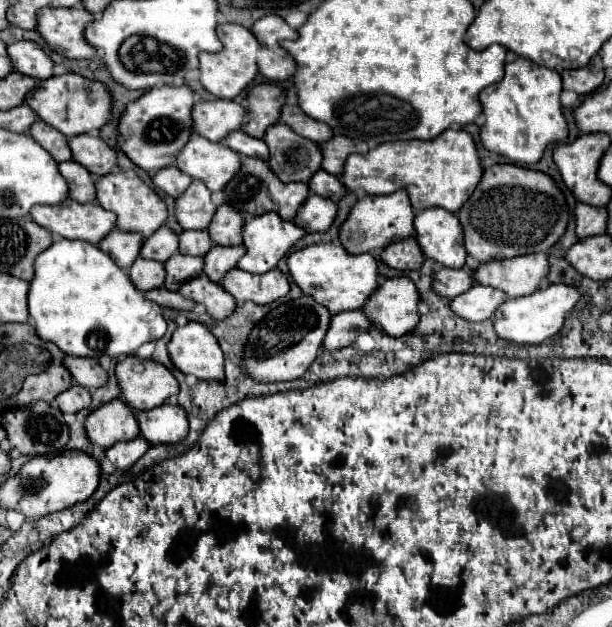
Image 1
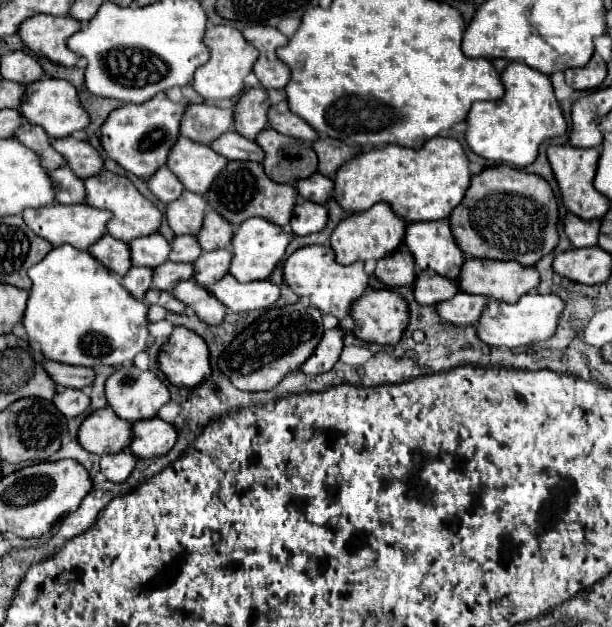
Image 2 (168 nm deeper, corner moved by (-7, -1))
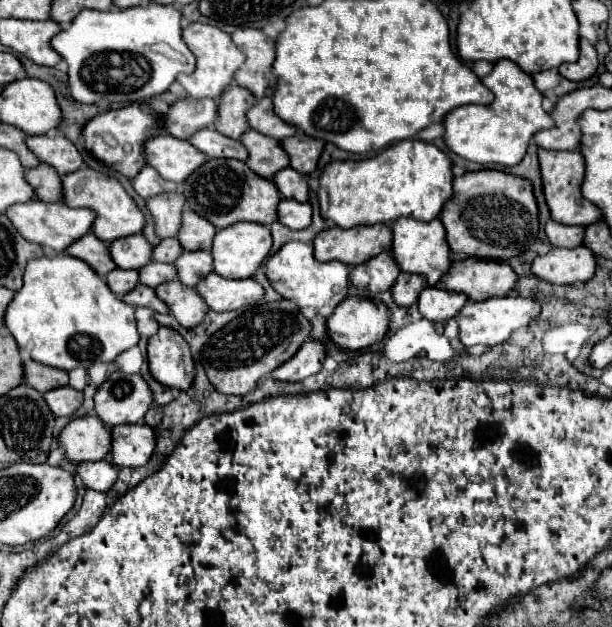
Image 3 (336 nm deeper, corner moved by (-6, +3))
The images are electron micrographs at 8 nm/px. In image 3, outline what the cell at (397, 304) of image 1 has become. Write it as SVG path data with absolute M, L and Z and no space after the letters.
M347 298L327 318L327 334L339 350L363 350L385 338L389 312L369 298Z

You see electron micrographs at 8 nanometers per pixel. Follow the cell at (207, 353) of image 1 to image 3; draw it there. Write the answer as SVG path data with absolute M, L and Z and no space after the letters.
M161 326L149 338L147 360L151 376L169 388L187 390L193 382L193 358L179 332Z

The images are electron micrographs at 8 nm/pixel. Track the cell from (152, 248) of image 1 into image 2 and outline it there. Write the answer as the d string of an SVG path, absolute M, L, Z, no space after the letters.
M154 232L144 238L136 238L136 240L128 242L128 246L130 246L132 264L148 266L148 268L156 268L156 266L164 264L172 252L170 242L160 232Z

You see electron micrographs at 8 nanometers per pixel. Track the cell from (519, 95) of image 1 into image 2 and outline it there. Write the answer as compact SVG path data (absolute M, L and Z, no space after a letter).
M510 62L502 72L502 84L506 88L500 100L474 102L468 112L468 146L482 158L496 164L508 164L514 168L526 168L538 158L538 148L544 140L566 134L566 120L560 104L554 96L550 76L536 72L520 62Z

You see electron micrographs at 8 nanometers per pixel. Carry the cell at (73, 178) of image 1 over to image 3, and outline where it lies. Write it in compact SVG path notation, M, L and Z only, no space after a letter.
M49 164L25 170L25 180L35 192L35 200L61 202L61 176Z

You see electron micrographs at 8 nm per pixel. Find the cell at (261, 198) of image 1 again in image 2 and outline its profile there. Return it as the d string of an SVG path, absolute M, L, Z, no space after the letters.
M238 160L228 164L228 168L216 178L216 182L212 184L206 196L208 196L212 210L220 212L234 226L240 226L244 220L252 216L260 216L278 226L286 226L292 218L292 208L296 206L296 200L298 200L296 188L292 184L278 184L270 180L262 164L238 162Z

